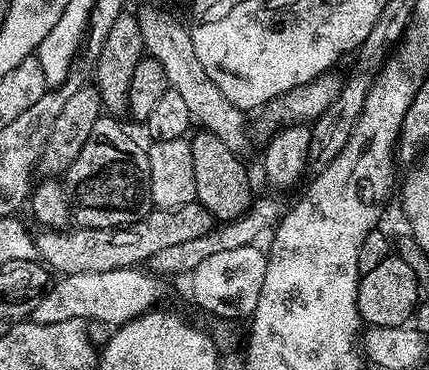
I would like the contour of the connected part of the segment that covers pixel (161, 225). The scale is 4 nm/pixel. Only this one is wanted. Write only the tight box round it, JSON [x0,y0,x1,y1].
[34,201,216,276]

